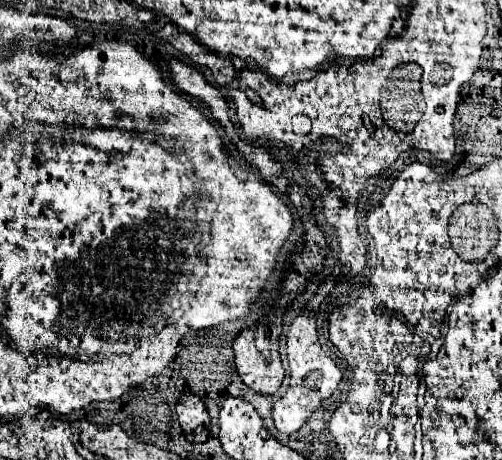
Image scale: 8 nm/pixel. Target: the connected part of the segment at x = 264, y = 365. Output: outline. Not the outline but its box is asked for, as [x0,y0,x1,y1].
[234,323,284,395]

